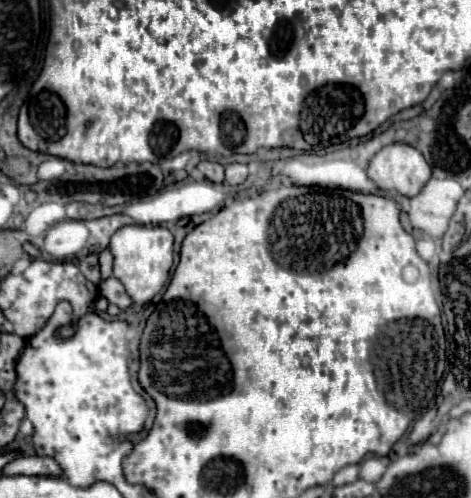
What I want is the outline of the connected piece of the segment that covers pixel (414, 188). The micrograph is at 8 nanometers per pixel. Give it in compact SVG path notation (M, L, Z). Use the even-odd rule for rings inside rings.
M396 142L384 146L370 160L368 176L382 190L398 190L404 196L414 196L432 178L432 166L414 146Z

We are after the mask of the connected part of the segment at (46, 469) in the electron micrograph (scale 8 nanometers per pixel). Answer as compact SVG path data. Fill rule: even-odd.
M24 456L10 462L2 474L24 474L24 476L52 476L60 478L62 468L54 458L40 458L40 456Z

